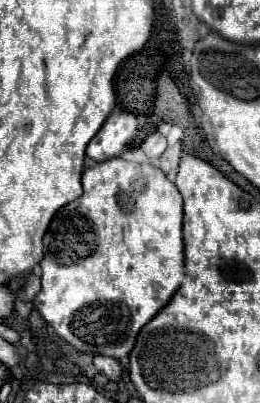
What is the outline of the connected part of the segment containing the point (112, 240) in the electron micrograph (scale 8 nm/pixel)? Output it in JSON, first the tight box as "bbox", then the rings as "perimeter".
{"bbox":[33,158,185,360],"perimeter":[[[113,158],[113,160],[107,160],[107,162],[99,162],[93,168],[87,168],[83,172],[83,194],[81,194],[81,198],[63,206],[63,208],[59,208],[57,214],[53,216],[45,236],[43,236],[45,256],[41,260],[41,270],[43,270],[41,272],[41,290],[39,290],[37,298],[33,300],[35,308],[39,310],[43,320],[57,332],[57,336],[61,336],[69,344],[79,344],[79,350],[91,352],[91,354],[111,356],[111,358],[117,358],[117,360],[127,358],[133,344],[135,344],[137,332],[147,324],[149,318],[153,318],[161,310],[161,306],[165,306],[169,302],[169,298],[181,286],[181,282],[185,278],[181,224],[183,224],[183,198],[181,198],[181,192],[177,190],[177,186],[171,186],[171,180],[165,176],[163,170],[159,170],[151,164],[127,162],[123,158]]]}

